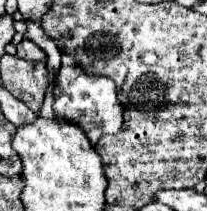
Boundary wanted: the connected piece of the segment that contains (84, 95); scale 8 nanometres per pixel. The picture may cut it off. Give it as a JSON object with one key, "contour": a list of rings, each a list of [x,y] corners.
{"contour":[[[62,56],[62,66],[54,86],[54,114],[58,120],[74,122],[96,144],[104,134],[116,134],[122,128],[122,106],[116,98],[116,86],[104,76],[86,76],[70,56]]]}

